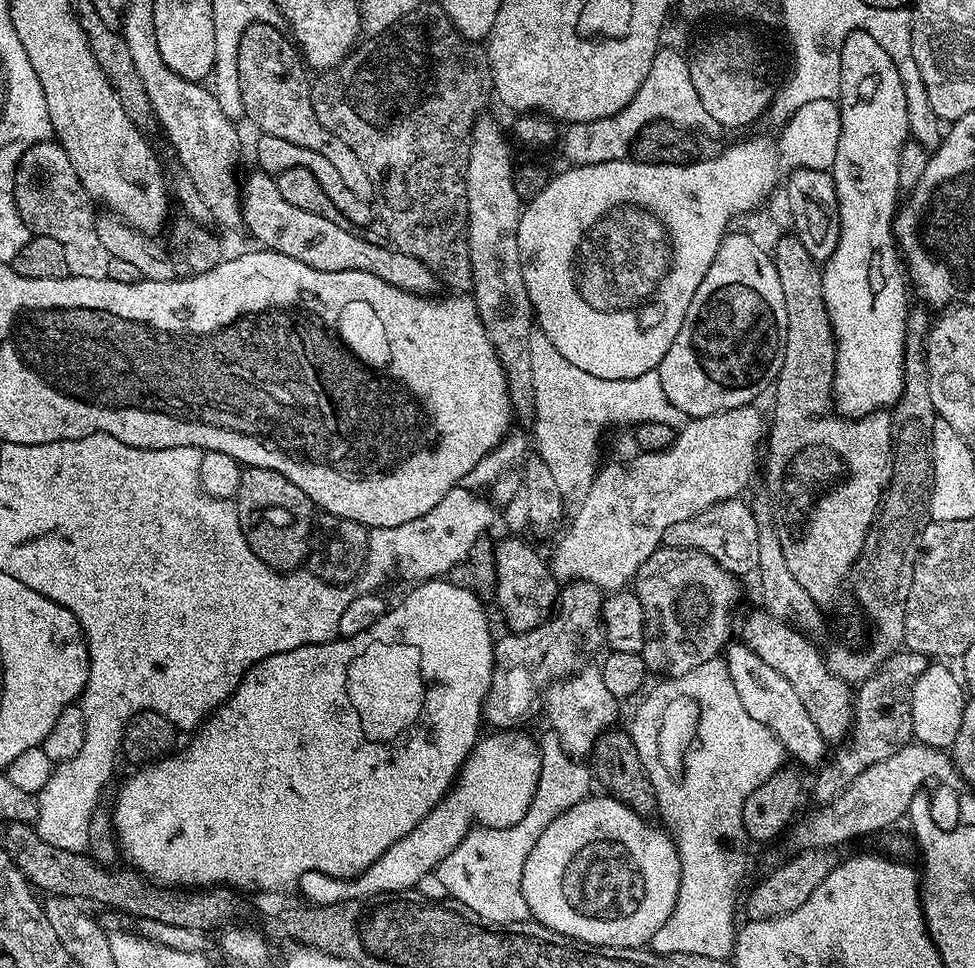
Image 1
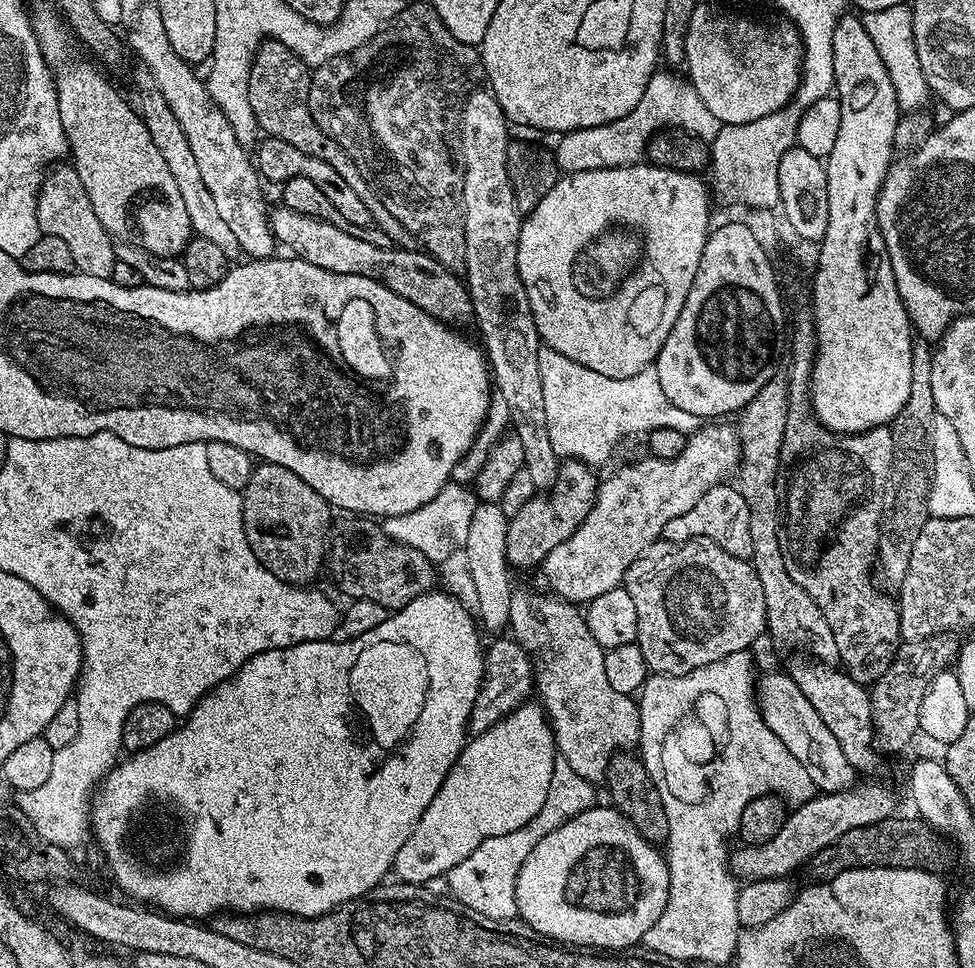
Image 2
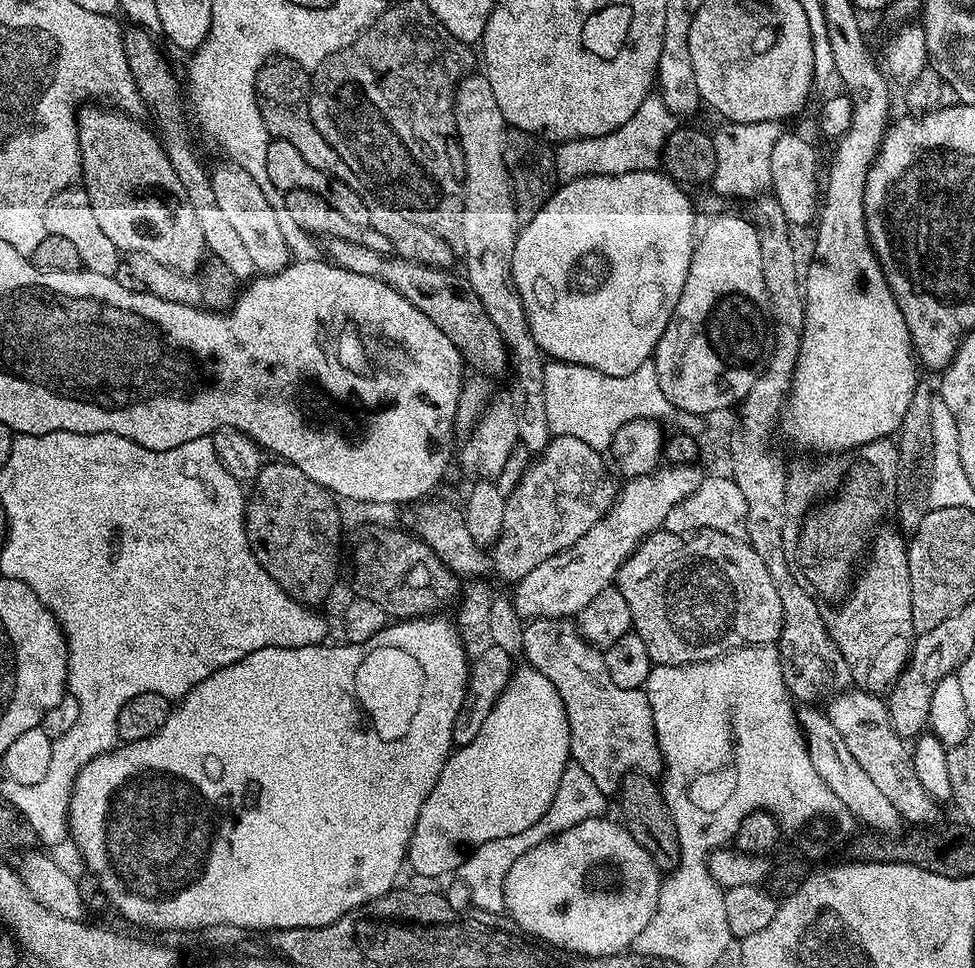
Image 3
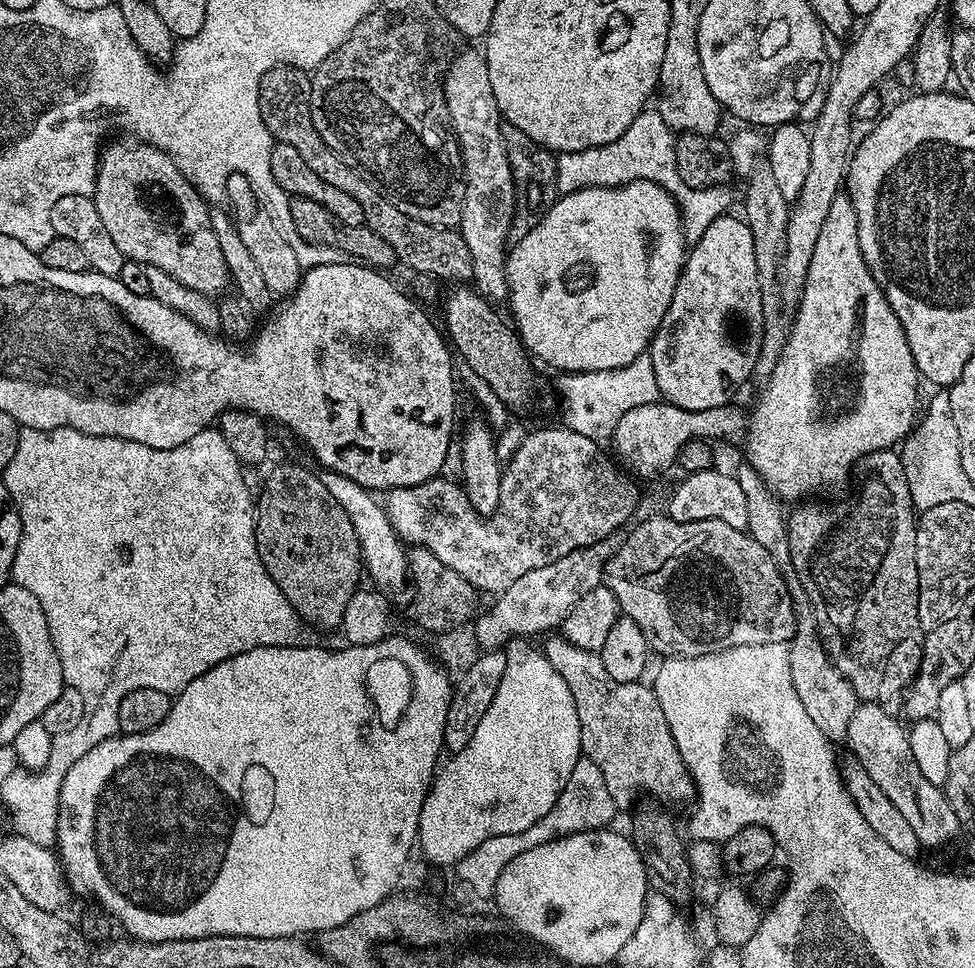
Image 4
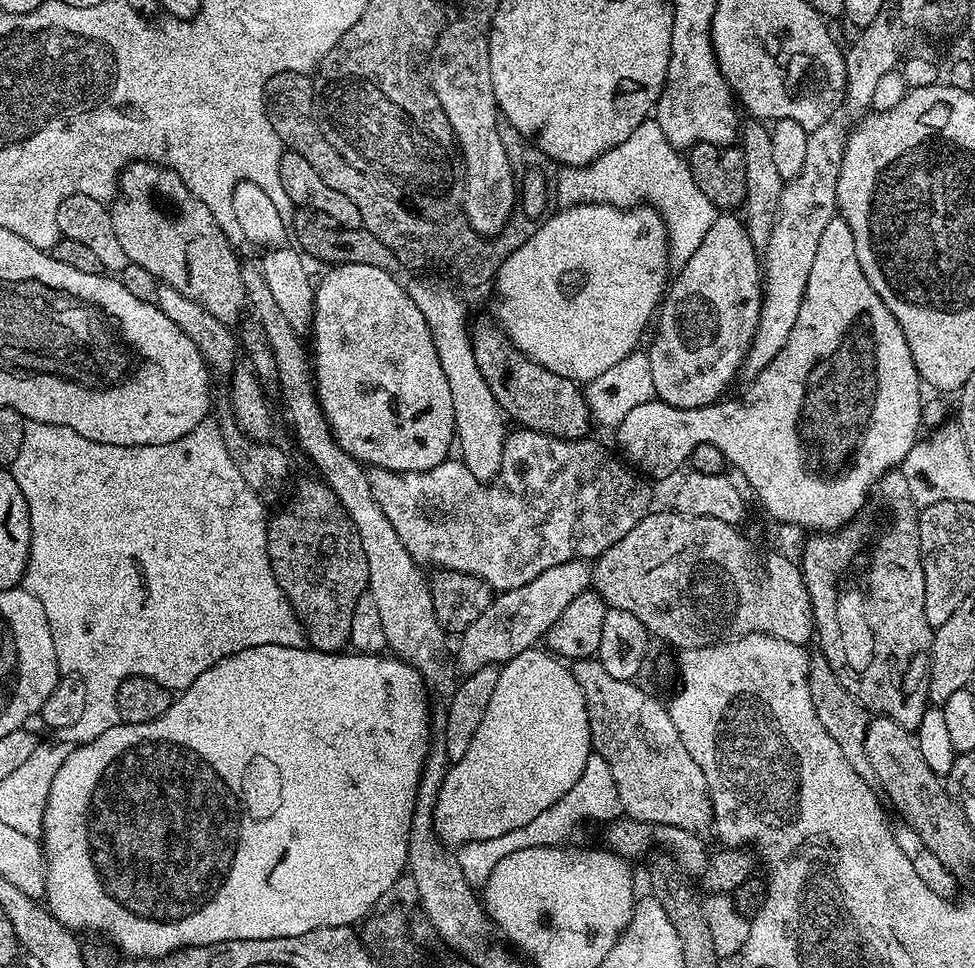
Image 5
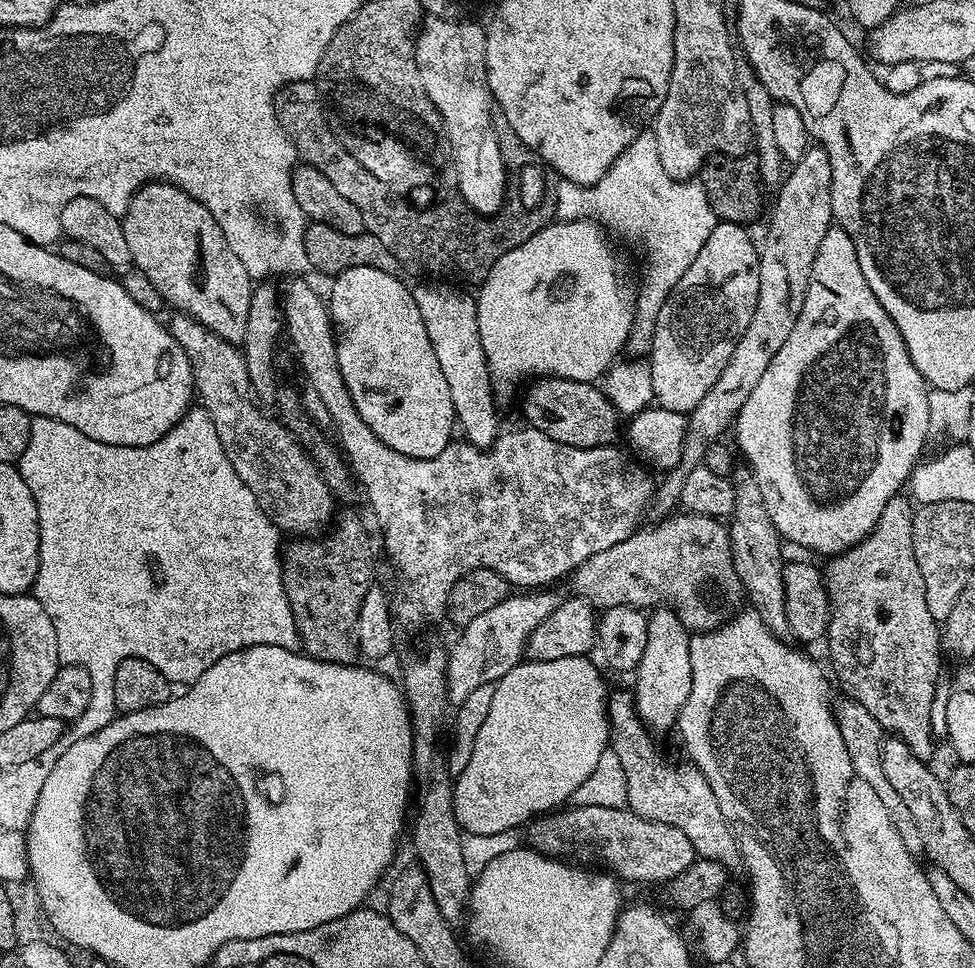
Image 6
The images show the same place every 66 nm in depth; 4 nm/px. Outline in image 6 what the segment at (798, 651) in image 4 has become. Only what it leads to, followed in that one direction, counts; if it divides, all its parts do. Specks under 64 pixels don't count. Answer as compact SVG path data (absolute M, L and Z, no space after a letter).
M847 698L835 701L832 704L832 712L836 715L838 731L842 734L843 744L846 745L846 754L850 754L850 762L854 762L858 778L862 778L862 782L870 782L870 787L874 794L878 794L882 806L886 806L886 814L890 814L890 822L894 822L894 830L898 830L898 835L902 837L902 846L906 846L906 850L910 850L912 856L923 857L924 847L922 838L918 835L918 826L914 826L914 818L906 807L906 802L902 802L898 790L894 790L894 786L882 770L882 746L886 733L880 727L878 718L874 718L874 714L870 714L870 710L866 710L866 706L862 706L857 700Z

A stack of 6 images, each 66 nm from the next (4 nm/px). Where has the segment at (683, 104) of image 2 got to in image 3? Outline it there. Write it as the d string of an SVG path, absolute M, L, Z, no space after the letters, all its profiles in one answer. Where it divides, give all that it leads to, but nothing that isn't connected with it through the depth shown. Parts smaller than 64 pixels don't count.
M649 94L634 110L634 118L626 126L618 126L605 136L585 140L565 140L555 145L556 171L565 181L579 176L617 176L627 172L650 172L659 169L664 154L664 144L669 131L678 124L678 117L666 106L659 95Z

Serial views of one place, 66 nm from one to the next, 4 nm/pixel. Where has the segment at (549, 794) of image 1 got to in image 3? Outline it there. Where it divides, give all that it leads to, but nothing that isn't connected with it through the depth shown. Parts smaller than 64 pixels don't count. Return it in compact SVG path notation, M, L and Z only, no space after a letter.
M569 763L568 769L562 774L562 782L558 782L558 790L554 794L554 802L550 802L550 810L546 810L546 814L542 814L542 818L538 818L534 826L522 830L522 834L486 842L459 868L458 876L464 879L464 884L468 887L468 896L472 899L469 900L471 907L481 908L484 912L503 913L504 891L510 866L514 866L514 862L518 862L518 858L522 858L526 850L534 850L534 846L559 832L570 830L570 826L578 826L578 822L586 822L595 816L604 816L604 807L607 804L610 804L609 797L604 796L602 790L598 790L598 786L594 786L594 778L590 778L590 774L586 774L586 770L582 770L579 764Z

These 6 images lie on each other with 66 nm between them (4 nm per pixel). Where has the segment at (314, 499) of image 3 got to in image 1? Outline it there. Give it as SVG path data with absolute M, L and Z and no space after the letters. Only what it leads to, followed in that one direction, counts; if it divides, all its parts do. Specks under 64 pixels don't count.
M249 468L242 471L242 482L234 498L238 522L250 550L266 566L276 572L294 572L307 559L314 535L314 505L290 478L269 468Z

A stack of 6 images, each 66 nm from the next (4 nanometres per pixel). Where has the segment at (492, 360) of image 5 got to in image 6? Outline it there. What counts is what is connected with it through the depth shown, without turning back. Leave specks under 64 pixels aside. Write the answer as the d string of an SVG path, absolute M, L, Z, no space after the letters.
M542 376L531 381L532 384L524 392L524 416L527 427L537 428L542 434L546 434L546 438L554 438L554 442L562 442L566 446L578 446L579 448L603 448L612 446L617 443L616 439L622 436L622 417L617 412L616 407L609 402L608 396L595 383L587 380L567 380L566 378L558 378L557 376Z

